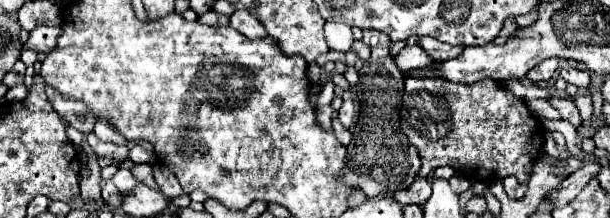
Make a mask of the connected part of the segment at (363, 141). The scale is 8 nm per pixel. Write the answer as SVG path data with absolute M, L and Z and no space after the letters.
M366 29L362 41L372 49L372 55L366 63L368 71L360 71L360 81L356 85L360 97L360 119L352 133L352 143L348 145L346 171L342 181L346 185L362 189L368 197L376 195L394 195L398 189L408 189L414 183L414 177L420 169L420 157L416 147L412 147L406 135L400 129L398 109L402 103L404 73L390 61L390 37L386 33Z

